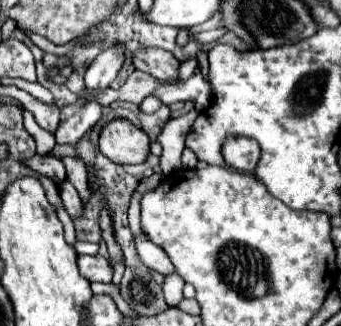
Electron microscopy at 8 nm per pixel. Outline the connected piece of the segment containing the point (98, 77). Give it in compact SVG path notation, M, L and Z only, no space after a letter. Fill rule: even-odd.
M113 45L101 51L85 71L85 85L87 89L103 89L109 87L115 79L117 71L123 67L125 61L125 47Z

